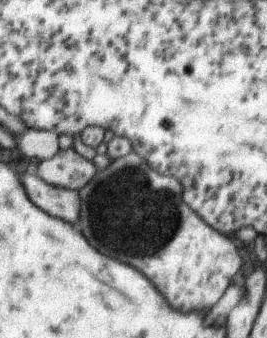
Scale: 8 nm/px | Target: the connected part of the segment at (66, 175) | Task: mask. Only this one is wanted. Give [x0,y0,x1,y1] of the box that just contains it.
[38,149,98,189]

